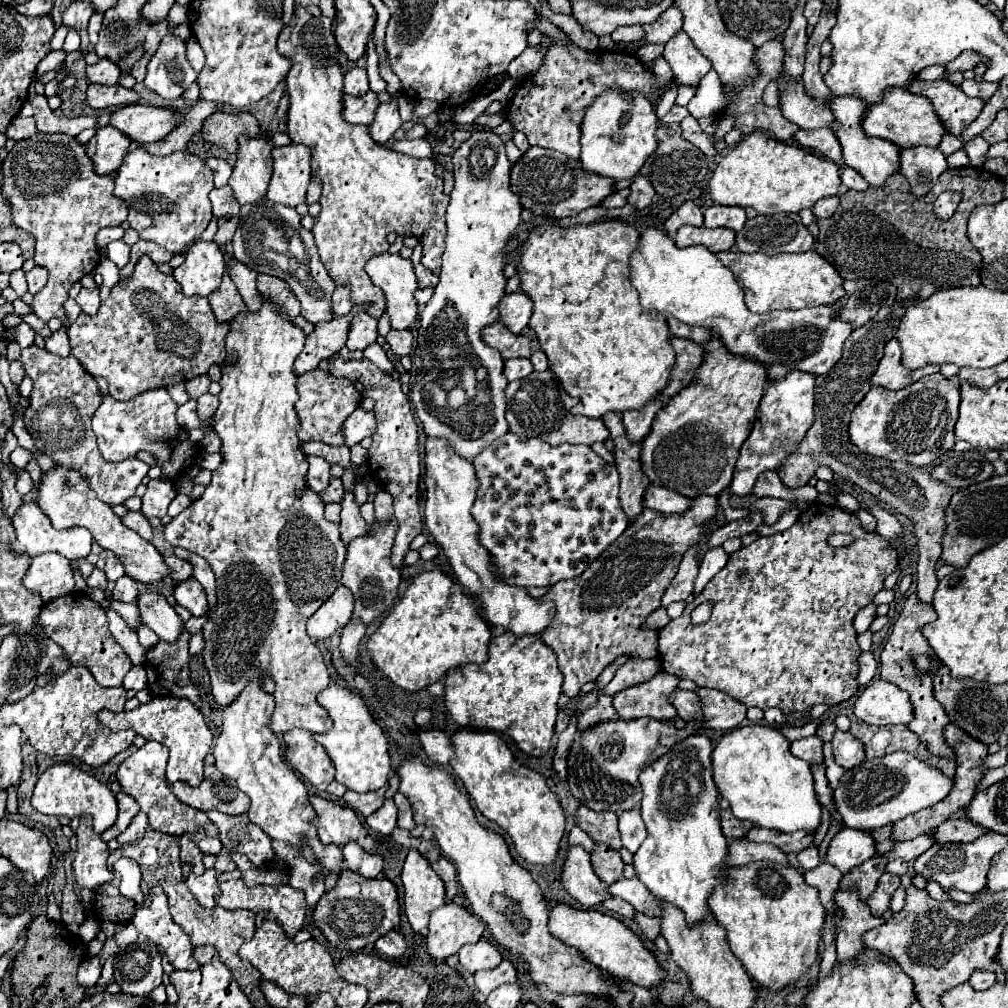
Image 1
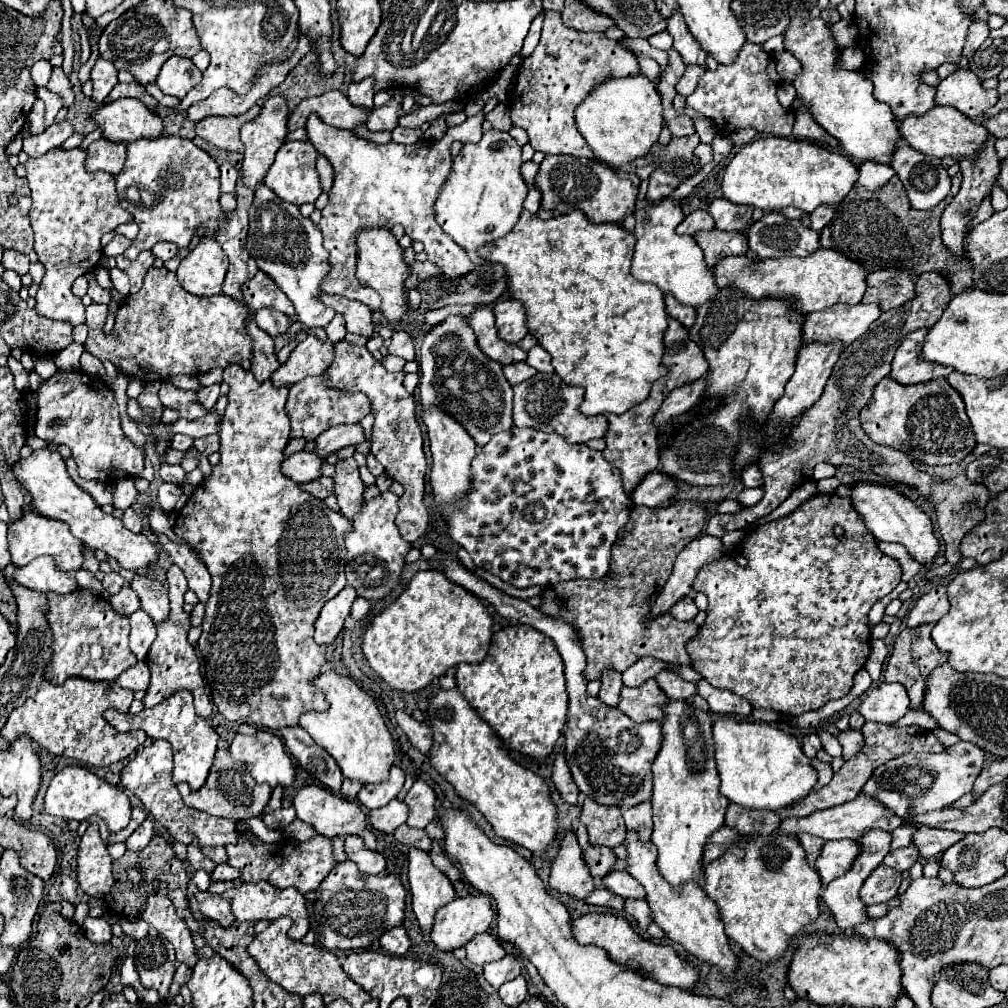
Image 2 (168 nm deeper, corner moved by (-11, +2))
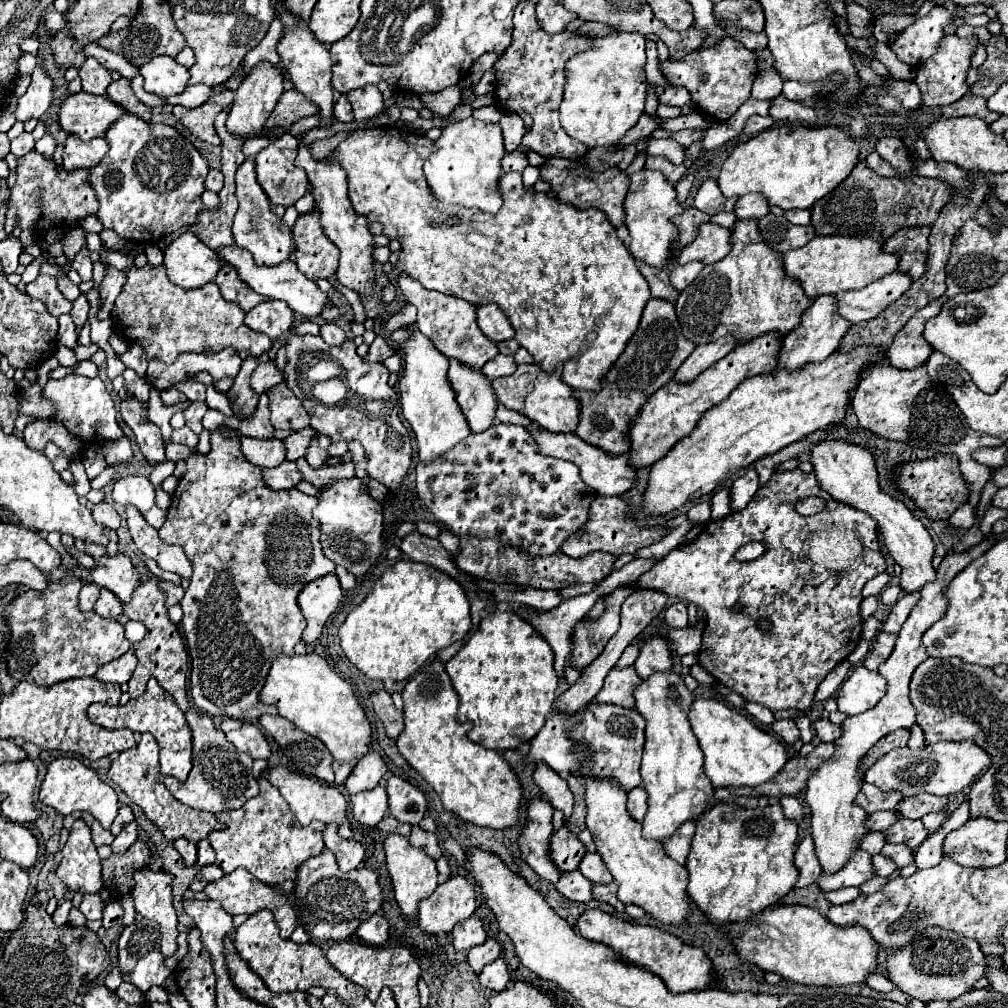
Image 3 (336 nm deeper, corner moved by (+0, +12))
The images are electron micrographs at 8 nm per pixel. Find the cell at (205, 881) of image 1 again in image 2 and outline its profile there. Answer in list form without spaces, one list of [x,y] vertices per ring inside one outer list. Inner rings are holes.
[[[197,890],[197,892],[195,892],[195,898],[197,898],[197,902],[199,902],[199,912],[201,912],[205,918],[217,920],[221,926],[229,926],[229,924],[235,920],[235,916],[231,914],[229,900],[225,900],[223,896]]]

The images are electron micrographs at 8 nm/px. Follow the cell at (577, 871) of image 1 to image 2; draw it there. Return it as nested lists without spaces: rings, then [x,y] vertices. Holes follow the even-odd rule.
[[[573,830],[565,834],[561,842],[561,850],[555,862],[551,864],[549,886],[581,900],[595,890],[595,878],[589,872],[589,866],[583,858],[583,850]]]

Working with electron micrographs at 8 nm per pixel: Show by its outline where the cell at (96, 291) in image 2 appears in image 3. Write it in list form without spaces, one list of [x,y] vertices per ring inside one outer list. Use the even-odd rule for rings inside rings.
[[[82,246],[82,250],[74,256],[72,260],[72,268],[80,274],[80,278],[86,282],[86,280],[92,280],[92,260],[90,260],[90,252],[86,246]]]

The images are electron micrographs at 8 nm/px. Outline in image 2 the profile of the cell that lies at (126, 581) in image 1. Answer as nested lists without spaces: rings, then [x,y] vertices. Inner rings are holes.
[[[125,584],[123,590],[111,598],[111,608],[125,616],[131,616],[135,610],[139,610],[139,606],[141,606],[139,596],[131,590],[129,584]]]

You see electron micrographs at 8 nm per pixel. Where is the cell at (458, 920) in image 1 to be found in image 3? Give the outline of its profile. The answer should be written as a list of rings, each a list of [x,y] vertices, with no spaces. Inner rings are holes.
[[[452,876],[444,884],[438,884],[438,888],[434,890],[432,896],[418,902],[418,924],[428,934],[452,932],[456,922],[470,918],[474,914],[474,910],[476,910],[476,896],[474,896],[472,884],[464,876]]]

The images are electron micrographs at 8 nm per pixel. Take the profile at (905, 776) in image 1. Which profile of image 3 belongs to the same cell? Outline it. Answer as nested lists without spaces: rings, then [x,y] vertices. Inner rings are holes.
[[[972,740],[962,742],[940,742],[932,746],[922,746],[916,750],[910,748],[894,748],[866,772],[864,780],[870,784],[876,784],[884,790],[898,790],[908,796],[916,796],[920,792],[938,794],[938,796],[950,796],[966,790],[976,782],[976,776],[984,772],[990,766],[990,756],[978,748]]]

